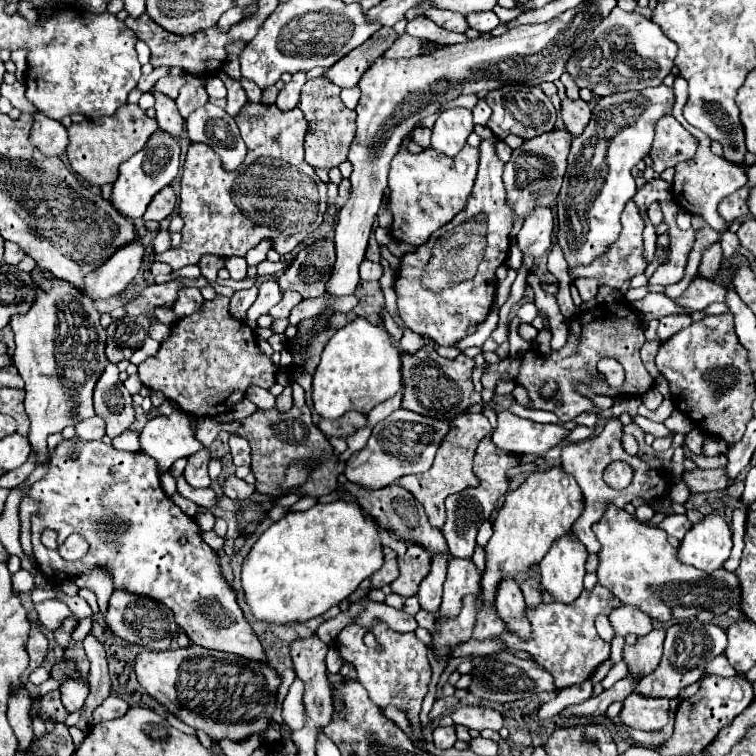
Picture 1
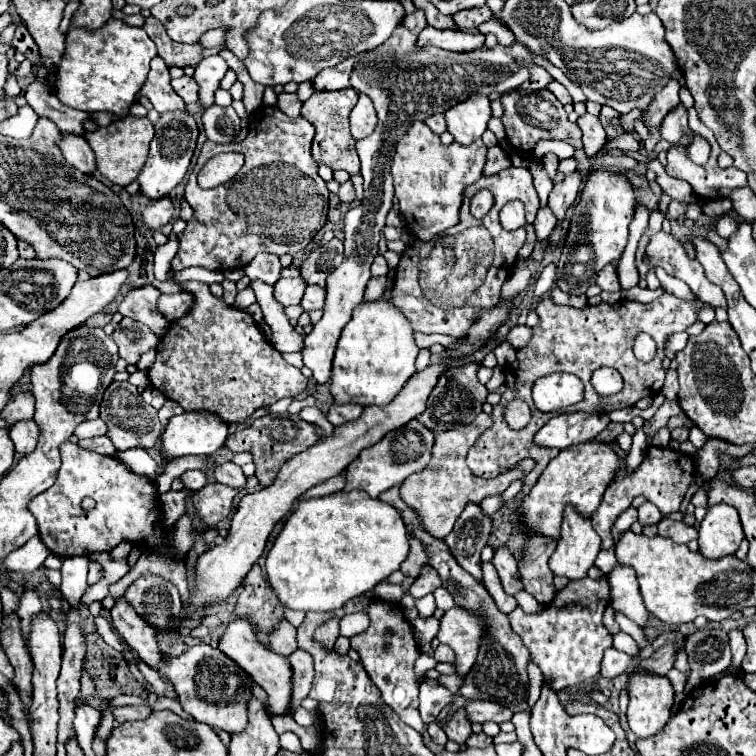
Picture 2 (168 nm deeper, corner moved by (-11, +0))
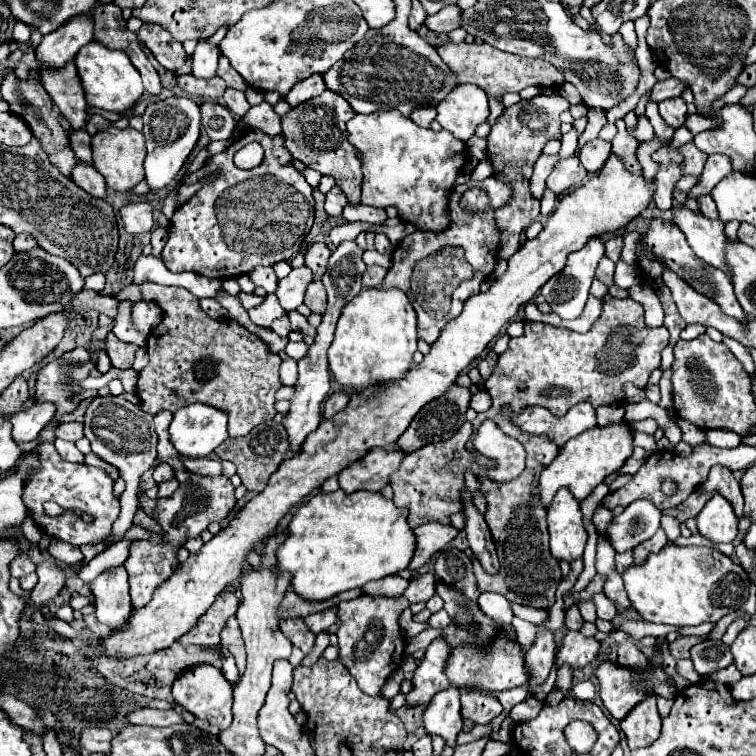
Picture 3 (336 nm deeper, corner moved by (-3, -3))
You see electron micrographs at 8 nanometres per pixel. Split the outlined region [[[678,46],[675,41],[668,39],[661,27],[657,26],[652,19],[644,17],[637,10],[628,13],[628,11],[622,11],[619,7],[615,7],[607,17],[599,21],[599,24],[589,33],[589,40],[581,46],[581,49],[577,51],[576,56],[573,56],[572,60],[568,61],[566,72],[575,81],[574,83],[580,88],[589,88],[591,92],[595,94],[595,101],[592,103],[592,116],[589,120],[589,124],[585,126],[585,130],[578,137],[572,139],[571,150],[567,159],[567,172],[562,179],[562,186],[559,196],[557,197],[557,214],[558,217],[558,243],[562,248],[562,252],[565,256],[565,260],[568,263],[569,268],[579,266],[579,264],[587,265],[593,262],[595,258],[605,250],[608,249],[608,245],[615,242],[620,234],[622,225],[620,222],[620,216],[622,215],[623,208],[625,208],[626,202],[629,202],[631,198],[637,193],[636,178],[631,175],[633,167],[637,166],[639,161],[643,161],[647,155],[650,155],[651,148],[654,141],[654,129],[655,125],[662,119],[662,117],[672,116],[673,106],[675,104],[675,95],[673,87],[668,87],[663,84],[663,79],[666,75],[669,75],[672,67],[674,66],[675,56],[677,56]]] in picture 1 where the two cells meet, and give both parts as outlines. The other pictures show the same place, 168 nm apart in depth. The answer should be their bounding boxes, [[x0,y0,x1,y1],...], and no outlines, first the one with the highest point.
[[566,7,677,97],[556,83,674,268]]

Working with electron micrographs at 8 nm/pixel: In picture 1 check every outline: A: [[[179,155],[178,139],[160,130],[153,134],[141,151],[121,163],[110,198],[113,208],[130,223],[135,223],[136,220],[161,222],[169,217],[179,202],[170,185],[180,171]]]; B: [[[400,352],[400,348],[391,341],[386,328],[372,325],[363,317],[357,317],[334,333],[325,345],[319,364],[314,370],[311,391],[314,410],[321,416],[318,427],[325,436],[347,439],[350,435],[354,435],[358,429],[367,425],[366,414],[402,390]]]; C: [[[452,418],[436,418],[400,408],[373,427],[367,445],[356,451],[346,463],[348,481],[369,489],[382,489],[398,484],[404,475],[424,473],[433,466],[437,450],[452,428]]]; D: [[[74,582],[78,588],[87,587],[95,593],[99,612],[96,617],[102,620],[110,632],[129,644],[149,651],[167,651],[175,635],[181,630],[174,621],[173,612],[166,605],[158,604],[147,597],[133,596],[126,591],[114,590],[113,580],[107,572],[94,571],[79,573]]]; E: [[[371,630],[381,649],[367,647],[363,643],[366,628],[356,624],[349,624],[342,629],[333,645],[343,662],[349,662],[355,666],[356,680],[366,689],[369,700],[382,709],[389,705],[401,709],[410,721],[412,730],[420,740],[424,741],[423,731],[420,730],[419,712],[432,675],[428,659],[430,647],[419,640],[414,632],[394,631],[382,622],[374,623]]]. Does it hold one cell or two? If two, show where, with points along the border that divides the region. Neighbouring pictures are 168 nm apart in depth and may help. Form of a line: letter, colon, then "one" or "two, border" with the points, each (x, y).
A: two, border (169, 184), (148, 203), (142, 219)
B: two, border (365, 414), (358, 411), (348, 411), (335, 420), (321, 418)
C: one
D: two, border (113, 589), (107, 601), (106, 612), (101, 619)
E: one

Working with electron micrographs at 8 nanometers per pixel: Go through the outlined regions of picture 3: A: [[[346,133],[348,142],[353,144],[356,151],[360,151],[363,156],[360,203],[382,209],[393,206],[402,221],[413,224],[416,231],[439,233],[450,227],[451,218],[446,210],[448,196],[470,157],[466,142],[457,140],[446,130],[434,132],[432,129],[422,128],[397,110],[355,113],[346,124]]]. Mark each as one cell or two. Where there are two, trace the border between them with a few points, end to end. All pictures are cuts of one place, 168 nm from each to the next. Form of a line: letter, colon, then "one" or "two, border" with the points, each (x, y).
A: one

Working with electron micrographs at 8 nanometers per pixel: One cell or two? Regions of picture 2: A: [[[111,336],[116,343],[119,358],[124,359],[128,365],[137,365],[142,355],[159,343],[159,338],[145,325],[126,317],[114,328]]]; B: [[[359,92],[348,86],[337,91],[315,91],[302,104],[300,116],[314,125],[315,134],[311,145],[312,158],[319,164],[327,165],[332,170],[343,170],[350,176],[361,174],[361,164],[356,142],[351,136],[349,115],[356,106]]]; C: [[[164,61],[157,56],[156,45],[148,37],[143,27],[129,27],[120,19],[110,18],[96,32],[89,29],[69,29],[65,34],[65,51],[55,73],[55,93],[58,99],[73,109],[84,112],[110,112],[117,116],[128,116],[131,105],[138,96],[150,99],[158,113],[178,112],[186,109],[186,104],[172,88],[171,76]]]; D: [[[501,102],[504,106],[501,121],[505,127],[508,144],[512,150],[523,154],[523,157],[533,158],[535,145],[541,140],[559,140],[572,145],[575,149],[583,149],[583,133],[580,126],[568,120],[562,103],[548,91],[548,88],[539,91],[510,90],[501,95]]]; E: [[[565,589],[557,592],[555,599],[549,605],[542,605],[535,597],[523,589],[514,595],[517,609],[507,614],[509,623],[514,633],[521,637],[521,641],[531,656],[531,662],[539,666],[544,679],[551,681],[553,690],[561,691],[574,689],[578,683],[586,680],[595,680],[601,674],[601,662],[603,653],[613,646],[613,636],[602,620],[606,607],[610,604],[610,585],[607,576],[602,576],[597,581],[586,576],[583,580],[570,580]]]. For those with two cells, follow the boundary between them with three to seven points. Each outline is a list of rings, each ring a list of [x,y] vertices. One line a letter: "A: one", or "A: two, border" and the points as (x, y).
A: one
B: one
C: two, border (157, 57), (154, 57), (149, 62), (149, 70), (139, 90), (140, 94)
D: one
E: two, border (545, 606), (533, 614), (529, 614), (520, 607), (517, 607)

